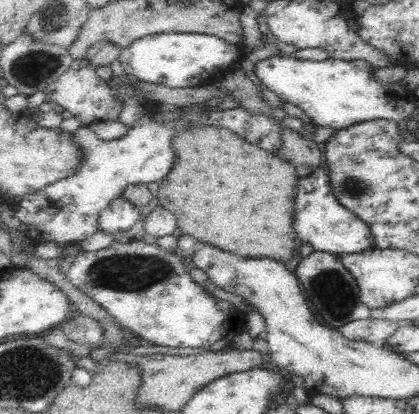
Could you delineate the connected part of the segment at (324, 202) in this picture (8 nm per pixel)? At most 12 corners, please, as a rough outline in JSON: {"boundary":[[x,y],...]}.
{"boundary":[[323,166],[296,179],[293,230],[313,249],[374,247],[367,223],[341,206]]}

